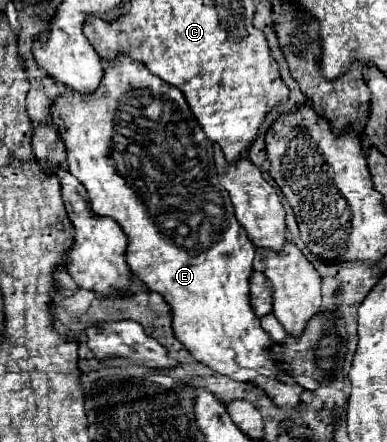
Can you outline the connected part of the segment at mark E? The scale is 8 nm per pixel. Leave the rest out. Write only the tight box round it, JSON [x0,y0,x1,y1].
[51,54,303,408]

